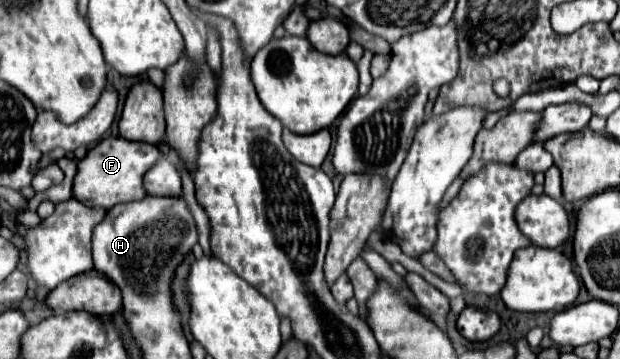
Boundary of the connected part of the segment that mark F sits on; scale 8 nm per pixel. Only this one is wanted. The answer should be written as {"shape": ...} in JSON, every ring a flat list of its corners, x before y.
{"shape":[[121,137,101,139,83,159,77,161,77,173,73,177,73,199,85,203,87,207,105,207,111,209,119,203,135,201,145,197,141,183,143,173,159,159,159,149,155,145,127,141]]}

